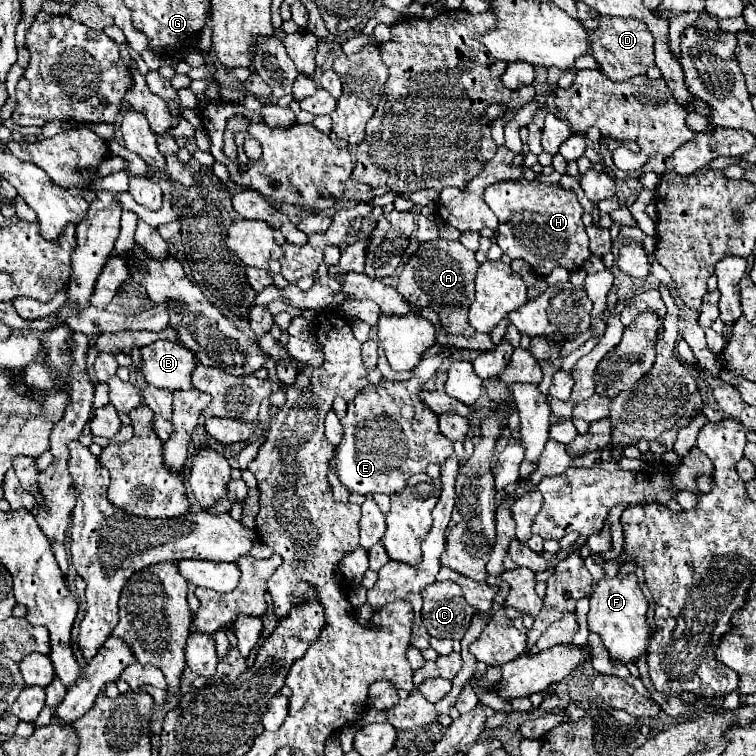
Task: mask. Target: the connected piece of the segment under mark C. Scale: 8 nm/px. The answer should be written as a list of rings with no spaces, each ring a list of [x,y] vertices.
[[[454,581],[432,583],[422,589],[422,625],[430,637],[462,639],[474,617],[474,609],[462,597],[462,589]]]

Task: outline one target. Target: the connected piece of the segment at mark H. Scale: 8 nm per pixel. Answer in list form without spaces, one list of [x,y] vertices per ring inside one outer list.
[[[500,181],[486,189],[484,199],[488,207],[496,213],[500,225],[496,231],[496,243],[510,259],[526,261],[536,275],[546,277],[554,267],[564,267],[566,271],[576,271],[590,257],[588,235],[584,231],[582,213],[584,209],[578,203],[578,197],[572,189],[564,189],[560,183],[534,183],[534,181]]]

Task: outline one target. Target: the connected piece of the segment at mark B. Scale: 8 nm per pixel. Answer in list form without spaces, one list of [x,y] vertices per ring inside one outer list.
[[[158,339],[152,345],[146,345],[142,351],[140,371],[144,379],[154,387],[164,387],[170,391],[190,389],[192,387],[192,371],[198,365],[198,359],[186,345]]]

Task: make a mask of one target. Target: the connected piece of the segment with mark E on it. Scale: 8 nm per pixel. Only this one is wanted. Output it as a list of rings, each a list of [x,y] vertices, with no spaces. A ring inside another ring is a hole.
[[[448,354],[424,359],[408,381],[392,383],[380,379],[380,383],[368,385],[348,403],[348,413],[342,419],[344,439],[338,445],[334,459],[336,473],[350,493],[400,493],[414,473],[424,473],[430,463],[442,465],[446,457],[452,455],[452,441],[442,437],[438,415],[418,399],[418,389],[436,373]]]

